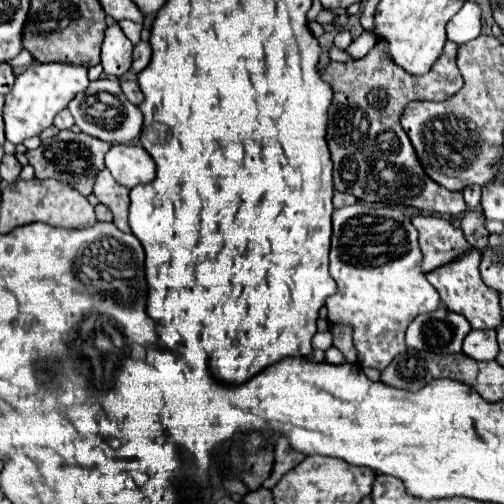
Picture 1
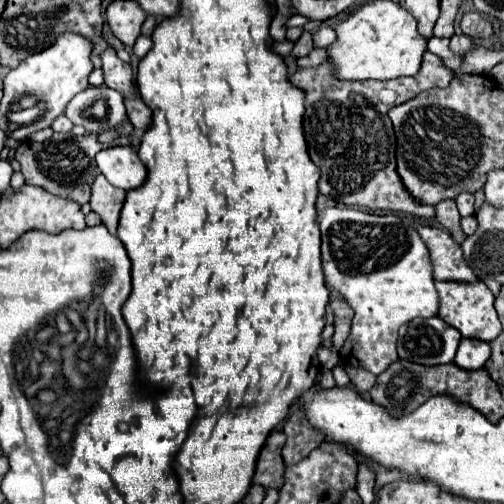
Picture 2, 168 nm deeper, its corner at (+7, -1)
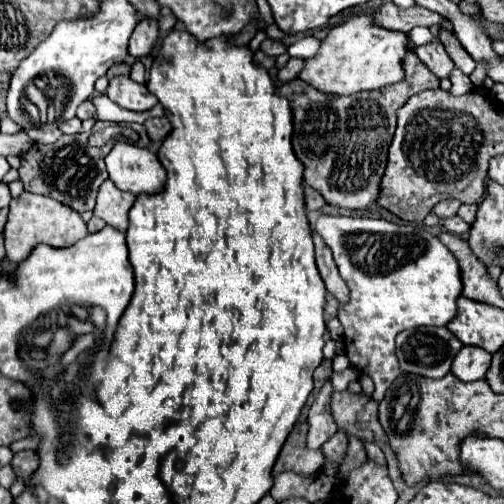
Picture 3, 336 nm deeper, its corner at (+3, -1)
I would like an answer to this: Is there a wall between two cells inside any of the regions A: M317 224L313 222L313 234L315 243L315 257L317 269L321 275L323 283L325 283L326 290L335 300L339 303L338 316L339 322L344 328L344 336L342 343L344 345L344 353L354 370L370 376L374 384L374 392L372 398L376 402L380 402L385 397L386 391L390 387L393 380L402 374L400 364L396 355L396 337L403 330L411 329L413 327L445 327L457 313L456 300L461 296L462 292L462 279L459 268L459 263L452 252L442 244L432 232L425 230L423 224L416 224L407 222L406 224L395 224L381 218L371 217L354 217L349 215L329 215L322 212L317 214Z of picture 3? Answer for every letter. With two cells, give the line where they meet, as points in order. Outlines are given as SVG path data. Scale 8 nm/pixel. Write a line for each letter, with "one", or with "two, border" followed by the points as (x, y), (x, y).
A: two, border (313, 231), (329, 248), (338, 274), (348, 288), (349, 297), (347, 302), (340, 307)

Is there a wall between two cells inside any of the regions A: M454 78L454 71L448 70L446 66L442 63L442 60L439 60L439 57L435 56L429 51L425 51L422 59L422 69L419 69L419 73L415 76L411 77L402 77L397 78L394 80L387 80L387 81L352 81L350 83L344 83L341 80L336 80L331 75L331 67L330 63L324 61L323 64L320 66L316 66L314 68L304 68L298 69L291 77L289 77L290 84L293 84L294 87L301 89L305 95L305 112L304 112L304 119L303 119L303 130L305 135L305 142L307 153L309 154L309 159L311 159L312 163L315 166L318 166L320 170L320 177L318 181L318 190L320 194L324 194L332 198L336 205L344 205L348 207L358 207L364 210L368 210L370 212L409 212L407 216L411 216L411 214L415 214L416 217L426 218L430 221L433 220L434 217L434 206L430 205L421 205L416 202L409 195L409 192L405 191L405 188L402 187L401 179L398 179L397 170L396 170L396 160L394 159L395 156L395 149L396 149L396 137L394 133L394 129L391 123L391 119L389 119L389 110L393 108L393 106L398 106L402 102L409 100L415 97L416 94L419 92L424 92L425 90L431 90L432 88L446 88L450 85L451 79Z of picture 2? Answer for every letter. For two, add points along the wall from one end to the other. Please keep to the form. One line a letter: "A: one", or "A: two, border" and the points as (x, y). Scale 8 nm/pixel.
A: one

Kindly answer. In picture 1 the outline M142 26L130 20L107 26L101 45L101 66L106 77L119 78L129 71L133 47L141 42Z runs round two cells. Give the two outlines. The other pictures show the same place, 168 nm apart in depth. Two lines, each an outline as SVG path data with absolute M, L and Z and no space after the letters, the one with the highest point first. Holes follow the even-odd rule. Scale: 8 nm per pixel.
M123 20L119 22L119 25L122 31L124 31L124 34L128 36L128 39L130 39L132 44L137 45L139 42L141 42L140 31L143 29L142 24L130 20Z
M119 22L107 26L101 45L101 66L106 77L119 78L129 71L133 61L133 47Z

